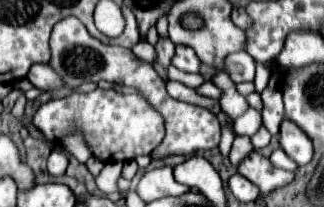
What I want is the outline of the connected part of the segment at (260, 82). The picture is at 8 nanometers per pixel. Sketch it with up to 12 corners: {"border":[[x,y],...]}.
{"border":[[256,63],[253,80],[255,91],[261,94],[267,86],[270,72]]}

